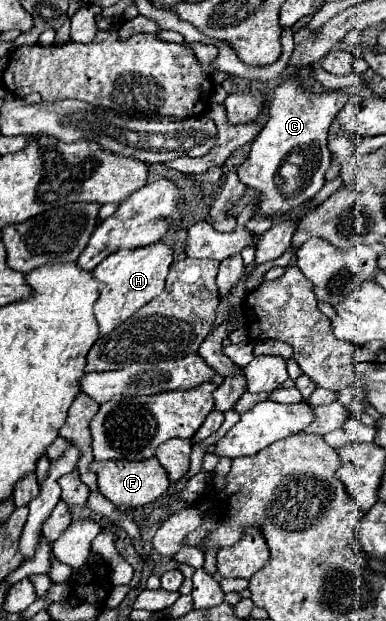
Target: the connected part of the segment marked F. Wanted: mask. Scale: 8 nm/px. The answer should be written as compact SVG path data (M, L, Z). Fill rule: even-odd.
M156 458L142 460L142 462L126 462L126 460L98 462L98 460L94 460L90 464L90 470L98 476L100 492L118 508L136 510L136 508L160 498L170 486L170 480L168 480L166 472L162 470L162 464Z

